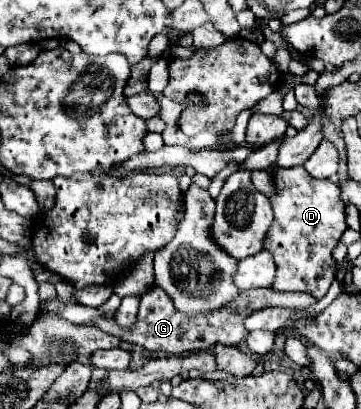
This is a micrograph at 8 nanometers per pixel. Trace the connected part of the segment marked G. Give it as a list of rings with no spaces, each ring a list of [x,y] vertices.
[[[156,287],[150,289],[148,293],[144,293],[140,297],[140,309],[136,315],[136,325],[132,329],[124,329],[122,325],[116,325],[114,319],[104,317],[98,309],[94,307],[86,307],[80,303],[64,303],[64,301],[50,301],[46,305],[42,305],[42,311],[54,311],[60,313],[64,319],[76,323],[76,325],[94,325],[106,333],[114,333],[118,337],[122,337],[124,341],[132,343],[132,345],[140,345],[148,351],[164,351],[168,355],[182,355],[182,353],[192,353],[192,351],[208,351],[212,345],[216,343],[224,343],[224,345],[238,345],[248,331],[242,325],[242,319],[252,313],[254,309],[264,309],[264,307],[298,307],[304,309],[308,305],[314,303],[314,297],[306,295],[306,293],[280,293],[274,289],[250,289],[250,291],[240,291],[232,303],[228,303],[228,307],[218,309],[216,313],[210,313],[208,317],[184,317],[184,313],[180,313],[174,305],[172,299],[168,297],[168,293],[164,293],[164,289]]]

